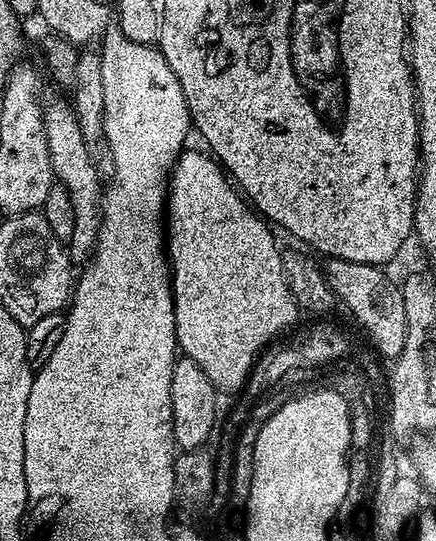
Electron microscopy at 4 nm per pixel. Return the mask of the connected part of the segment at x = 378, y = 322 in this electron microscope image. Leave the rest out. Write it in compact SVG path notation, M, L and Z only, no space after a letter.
M329 257L324 264L325 277L340 304L344 304L357 324L364 328L375 348L388 360L397 359L407 333L407 315L401 287L379 265L348 262Z

